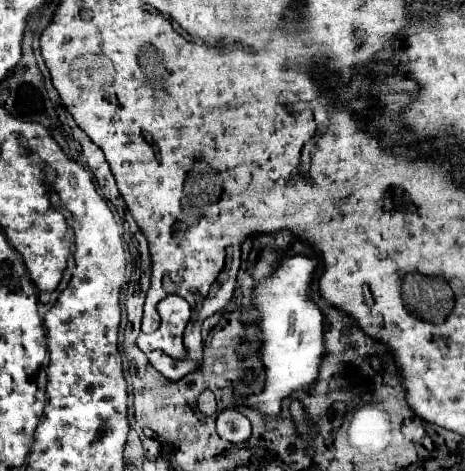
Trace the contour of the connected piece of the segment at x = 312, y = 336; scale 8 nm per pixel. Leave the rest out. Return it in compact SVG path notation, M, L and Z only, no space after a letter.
M305 256L285 258L279 270L255 286L253 310L243 316L249 320L261 320L263 330L263 362L267 366L267 382L261 394L253 394L243 402L255 406L267 416L275 416L281 410L281 398L289 396L293 390L307 388L315 382L319 374L319 364L325 354L323 348L323 314L309 300L309 282L315 272L317 262Z

